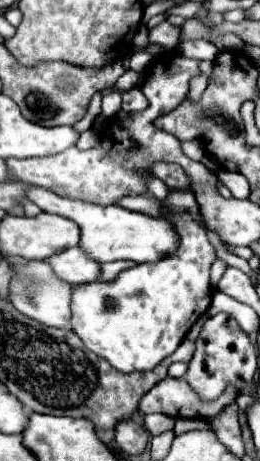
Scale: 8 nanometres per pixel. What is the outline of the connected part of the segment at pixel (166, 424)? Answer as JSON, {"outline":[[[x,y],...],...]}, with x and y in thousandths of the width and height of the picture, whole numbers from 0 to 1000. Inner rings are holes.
{"outline":[[[554,900],[554,926],[569,931],[577,944],[608,944],[623,935],[662,935],[669,926],[669,905],[646,900]]]}

